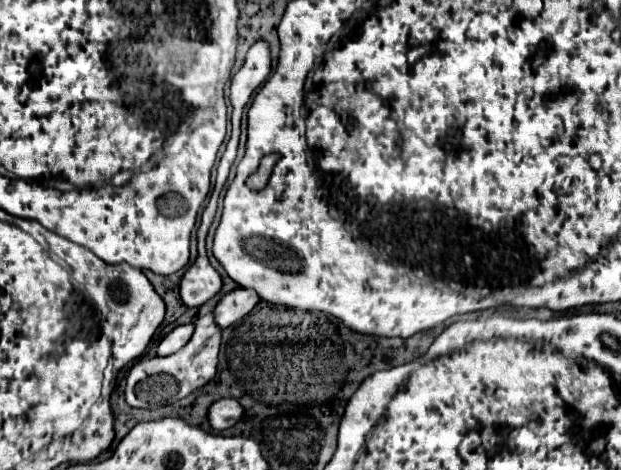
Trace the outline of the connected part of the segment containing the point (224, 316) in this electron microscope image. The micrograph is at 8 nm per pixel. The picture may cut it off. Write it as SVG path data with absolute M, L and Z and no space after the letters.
M235 288L233 292L225 294L215 310L213 310L213 316L217 320L217 326L219 328L227 328L229 324L233 324L235 320L243 318L245 312L249 312L249 308L253 308L255 304L259 302L259 296L255 290L249 290L249 288Z

